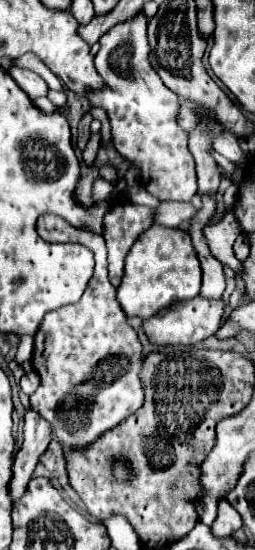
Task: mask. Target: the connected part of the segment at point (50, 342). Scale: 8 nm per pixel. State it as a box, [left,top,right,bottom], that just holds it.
[30,215,144,449]

